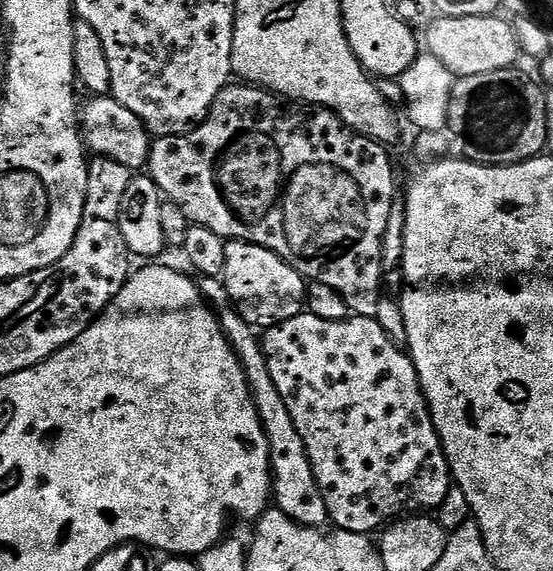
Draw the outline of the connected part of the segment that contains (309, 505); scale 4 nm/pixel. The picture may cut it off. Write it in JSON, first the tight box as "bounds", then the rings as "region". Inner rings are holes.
{"bounds":[198,277,329,530],"region":[[[201,277],[198,285],[205,302],[218,312],[224,339],[232,345],[232,350],[246,372],[252,399],[258,408],[258,414],[270,444],[272,498],[275,509],[286,512],[290,520],[294,520],[300,526],[308,526],[311,530],[327,527],[329,520],[326,500],[322,500],[322,488],[318,488],[318,480],[314,476],[314,468],[310,464],[306,444],[302,444],[302,435],[298,432],[298,428],[294,428],[290,408],[286,408],[286,400],[282,400],[282,392],[278,392],[278,388],[274,385],[274,376],[270,376],[270,364],[264,355],[264,344],[257,327],[251,326],[236,311],[220,278]]]}

